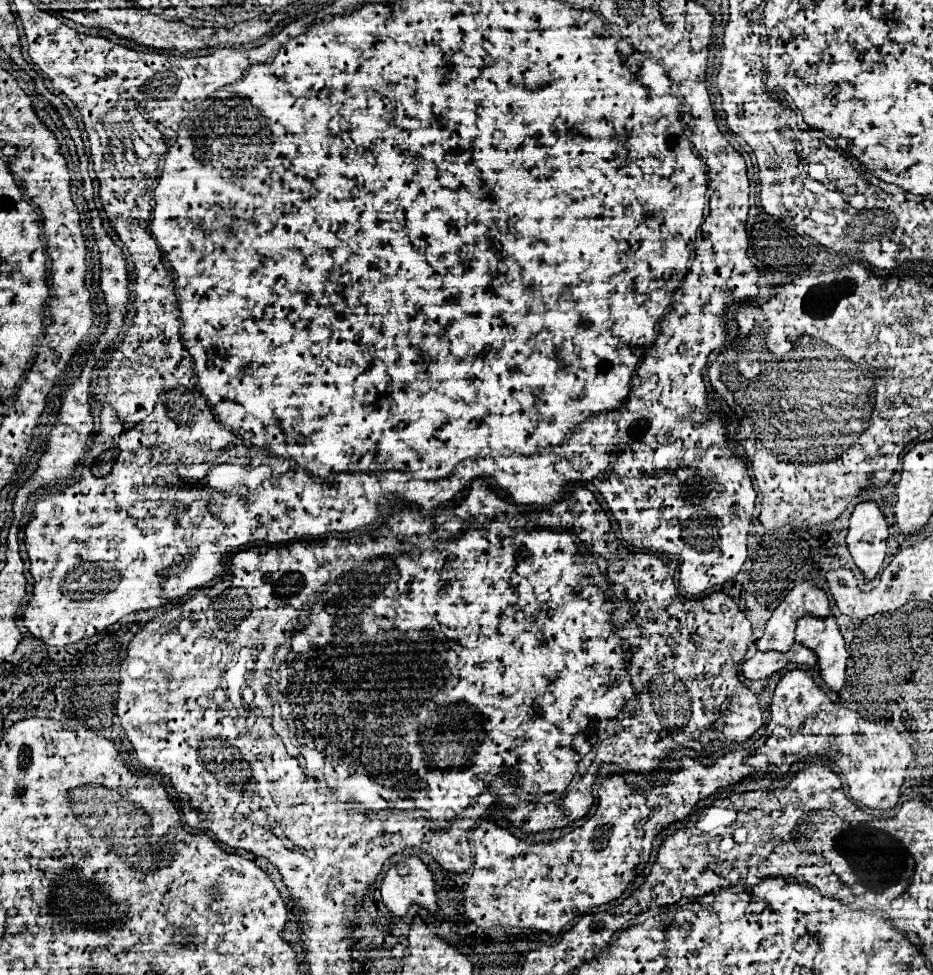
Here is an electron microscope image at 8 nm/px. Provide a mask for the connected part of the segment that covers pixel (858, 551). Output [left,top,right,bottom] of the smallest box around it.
[847,502,887,582]

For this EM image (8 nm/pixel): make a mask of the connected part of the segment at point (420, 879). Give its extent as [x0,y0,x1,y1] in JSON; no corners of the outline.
[381,856,437,918]

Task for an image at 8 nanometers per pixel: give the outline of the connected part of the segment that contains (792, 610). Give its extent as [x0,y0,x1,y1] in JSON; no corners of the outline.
[757,582,829,652]

